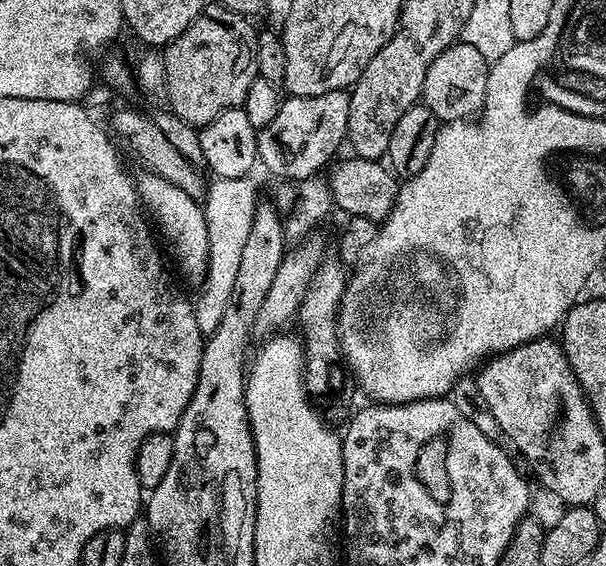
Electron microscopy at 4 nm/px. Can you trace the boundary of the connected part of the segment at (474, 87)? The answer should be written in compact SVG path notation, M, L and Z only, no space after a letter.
M456 42L439 52L429 66L423 83L421 103L440 121L465 120L474 117L482 109L487 89L489 62L477 46Z

